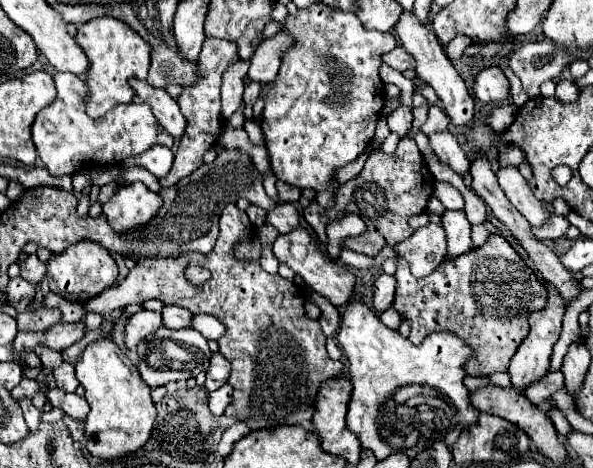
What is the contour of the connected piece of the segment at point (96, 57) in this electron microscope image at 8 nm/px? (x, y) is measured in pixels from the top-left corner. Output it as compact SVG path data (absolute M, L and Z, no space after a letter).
M101 17L85 25L79 25L75 41L83 49L83 53L87 53L87 59L89 59L89 75L85 81L87 85L85 107L87 107L89 117L99 119L113 107L121 103L131 103L135 93L127 81L131 77L137 77L137 79L147 77L149 53L151 53L149 43L143 41L129 25L113 17Z

